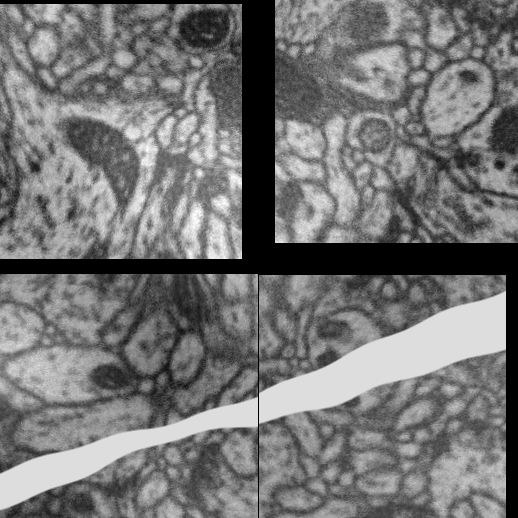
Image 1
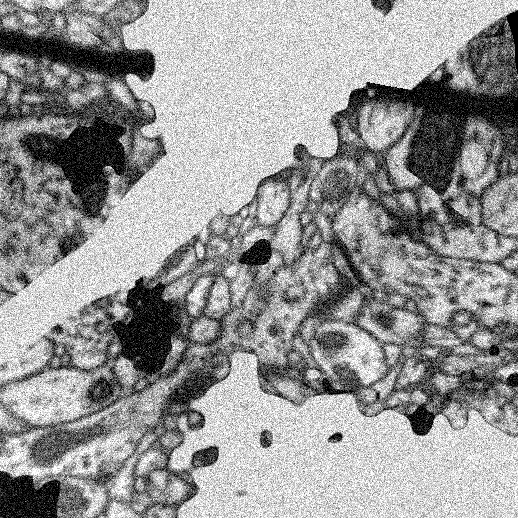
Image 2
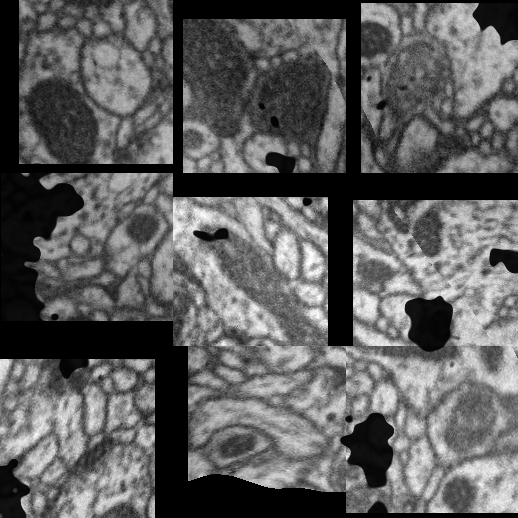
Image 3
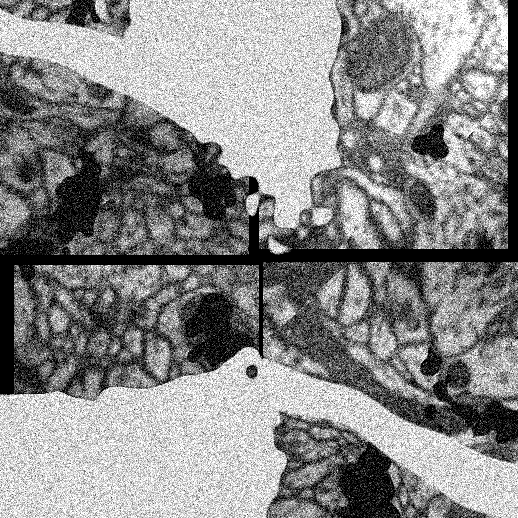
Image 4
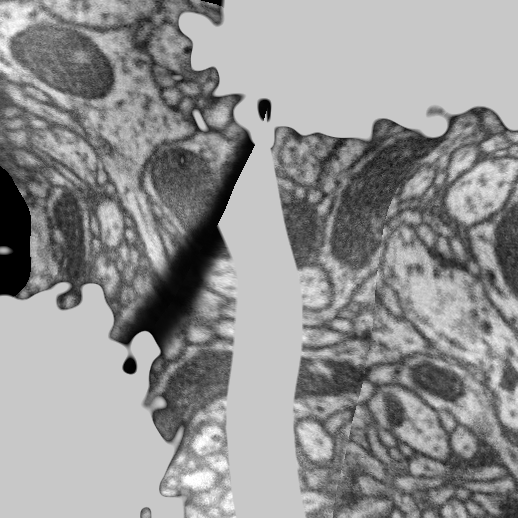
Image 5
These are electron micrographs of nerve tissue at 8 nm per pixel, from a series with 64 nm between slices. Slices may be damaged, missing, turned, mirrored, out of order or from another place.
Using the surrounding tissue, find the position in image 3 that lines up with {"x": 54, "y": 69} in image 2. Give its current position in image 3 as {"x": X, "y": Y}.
{"x": 444, "y": 93}

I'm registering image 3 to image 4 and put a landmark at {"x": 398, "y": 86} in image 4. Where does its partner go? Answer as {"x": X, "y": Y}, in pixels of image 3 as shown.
{"x": 423, "y": 117}

